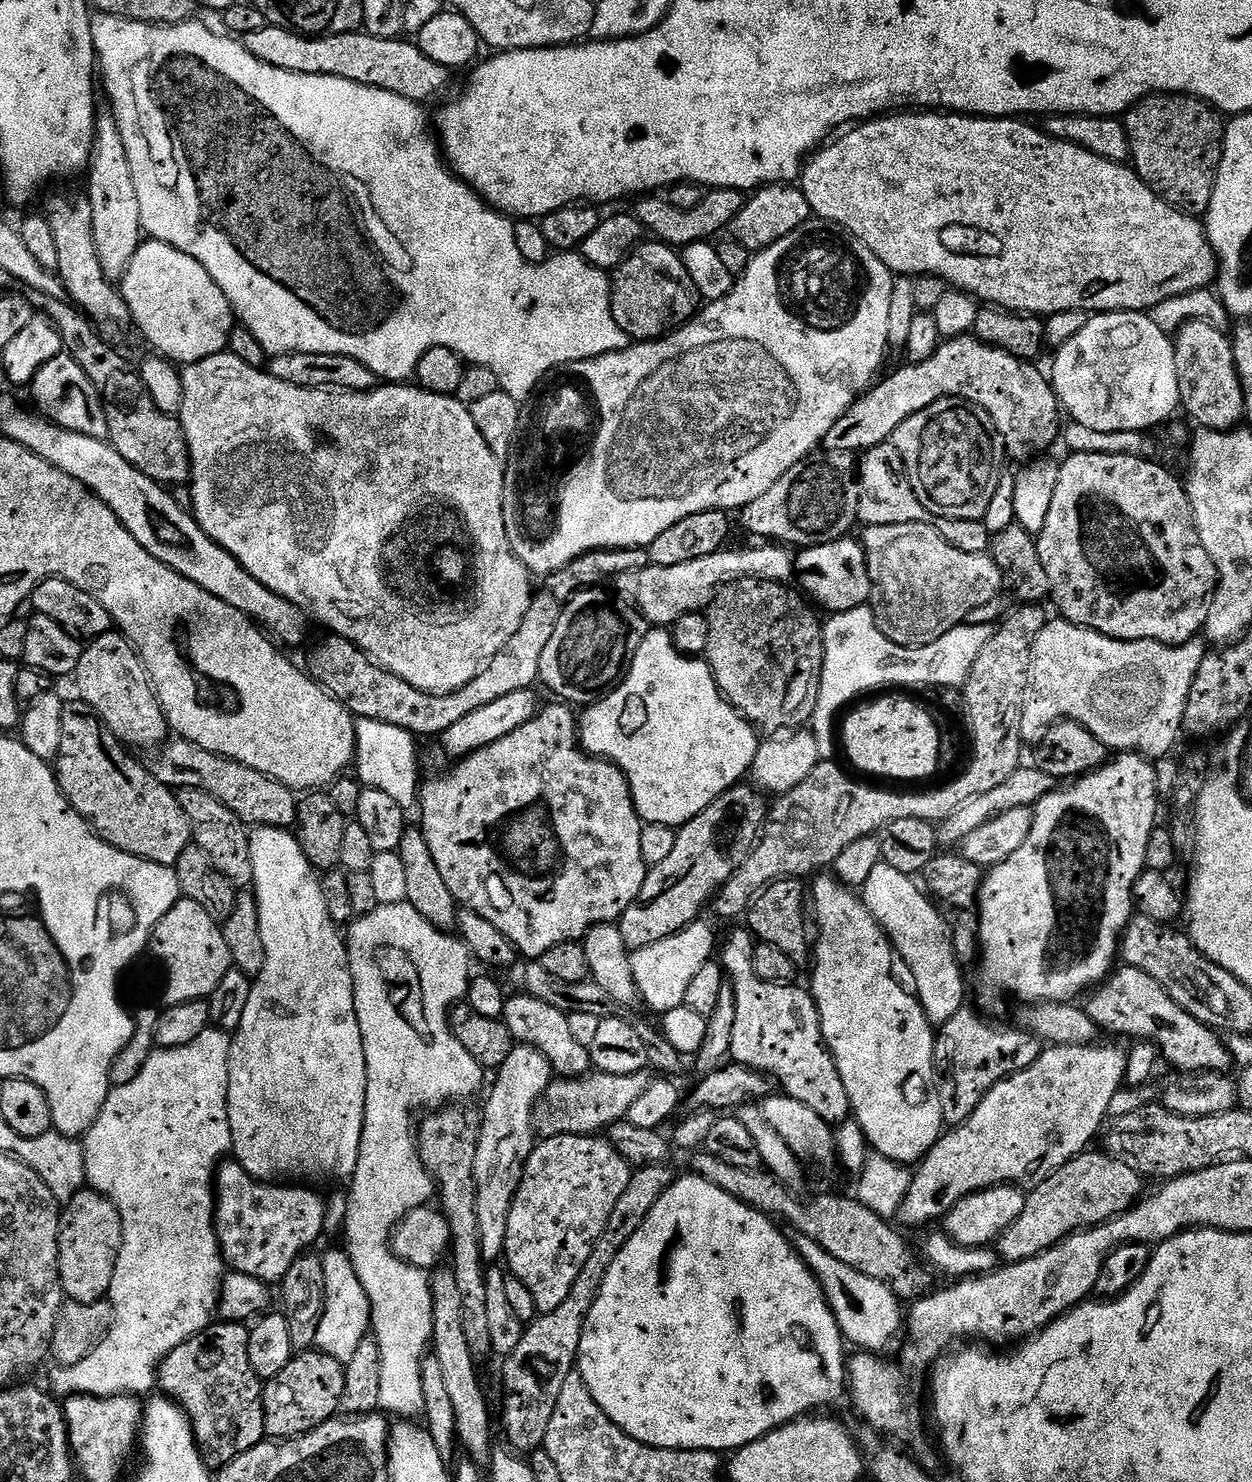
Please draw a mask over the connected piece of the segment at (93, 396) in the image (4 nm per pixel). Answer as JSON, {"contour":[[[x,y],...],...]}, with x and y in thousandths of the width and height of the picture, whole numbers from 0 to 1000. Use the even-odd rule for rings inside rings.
{"contour":[[[53,239],[40,242],[40,244],[37,244],[37,247],[34,247],[34,250],[30,250],[30,252],[26,256],[24,264],[29,269],[28,275],[42,286],[59,290],[65,296],[70,296],[71,294],[73,297],[86,297],[85,277],[81,274],[78,263],[75,263],[72,255],[69,255],[69,250],[65,250],[65,247],[59,244],[59,242]]]}

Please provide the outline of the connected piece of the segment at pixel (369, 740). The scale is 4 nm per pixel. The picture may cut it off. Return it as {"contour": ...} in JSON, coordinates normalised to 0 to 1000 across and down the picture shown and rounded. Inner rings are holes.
{"contour":[[[285,485],[283,521],[288,530],[312,536],[312,540],[318,541],[318,544],[323,547],[331,546],[337,526],[337,524],[332,522],[332,502],[333,497],[318,490],[312,490],[301,486]]]}

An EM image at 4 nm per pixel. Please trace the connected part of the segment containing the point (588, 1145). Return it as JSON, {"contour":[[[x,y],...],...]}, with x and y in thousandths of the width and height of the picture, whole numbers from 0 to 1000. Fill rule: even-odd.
{"contour":[[[476,765],[439,767],[432,769],[426,775],[404,822],[402,850],[406,850],[405,858],[412,861],[420,870],[423,870],[429,886],[442,884],[452,877],[452,873],[455,873],[455,868],[458,868],[462,860],[465,860],[465,854],[468,854],[468,849],[471,849],[471,843],[474,843],[484,829],[490,812],[499,805],[506,790],[505,786],[497,781],[497,779],[494,779],[488,770]]]}

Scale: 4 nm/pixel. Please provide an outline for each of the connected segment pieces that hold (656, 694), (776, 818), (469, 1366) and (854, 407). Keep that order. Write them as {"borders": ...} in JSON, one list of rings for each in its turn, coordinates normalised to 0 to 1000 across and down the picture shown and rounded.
{"borders":[[[[527,422],[515,426],[513,433],[505,445],[503,452],[498,455],[498,460],[482,472],[478,472],[476,475],[469,476],[466,480],[462,486],[463,504],[471,510],[488,513],[498,520],[498,524],[502,526],[502,530],[505,534],[505,543],[508,545],[508,549],[510,549],[514,556],[531,556],[536,559],[542,559],[558,549],[561,549],[561,547],[564,547],[564,544],[567,544],[567,541],[570,541],[576,536],[587,532],[600,522],[604,507],[606,506],[609,501],[605,492],[598,489],[575,468],[575,464],[572,462],[565,446],[562,444],[544,442],[537,435],[535,426]]],[[[831,408],[812,409],[800,420],[799,424],[797,421],[791,433],[784,436],[781,447],[778,447],[773,460],[768,462],[775,512],[766,523],[758,526],[760,527],[752,530],[748,534],[735,534],[731,537],[728,534],[692,532],[680,526],[668,514],[656,513],[641,528],[637,528],[634,533],[625,535],[621,539],[623,540],[614,545],[613,553],[610,555],[601,577],[572,603],[567,610],[568,615],[572,615],[578,621],[588,621],[590,618],[592,620],[600,613],[601,607],[617,594],[643,592],[657,589],[667,584],[669,576],[673,576],[676,571],[685,568],[685,565],[700,564],[711,555],[717,555],[717,552],[753,555],[772,541],[800,530],[800,528],[804,528],[804,525],[807,525],[807,522],[810,522],[816,516],[815,493],[818,469],[821,467],[824,437],[839,418],[838,414],[834,414],[832,411]]],[[[351,854],[344,859],[345,878],[347,879],[347,897],[345,898],[345,906],[343,908],[344,914],[350,916],[350,920],[355,928],[355,934],[357,936],[359,944],[363,949],[363,960],[364,960],[364,970],[370,982],[376,985],[378,988],[389,989],[393,984],[395,974],[393,974],[393,958],[395,961],[395,950],[390,948],[387,943],[387,937],[383,935],[383,926],[380,924],[382,916],[375,911],[372,906],[372,899],[369,893],[369,872],[366,871],[366,867],[363,863],[360,855]]],[[[779,225],[766,227],[761,229],[754,229],[750,236],[740,244],[732,246],[723,245],[722,248],[716,250],[713,254],[709,254],[706,257],[697,258],[689,266],[684,268],[684,271],[663,287],[663,293],[660,293],[657,302],[659,305],[679,305],[689,306],[703,300],[712,298],[712,294],[730,279],[740,277],[740,274],[746,274],[746,271],[755,270],[760,267],[766,267],[768,270],[778,271],[784,277],[788,277],[792,282],[792,287],[795,294],[802,299],[805,308],[813,312],[825,311],[833,308],[837,305],[836,302],[840,299],[846,298],[848,294],[848,276],[843,269],[843,264],[840,262],[839,256],[834,254],[827,249],[827,245],[815,243],[810,239],[807,239],[803,235],[796,235],[794,232],[789,232],[783,229]]]]}

